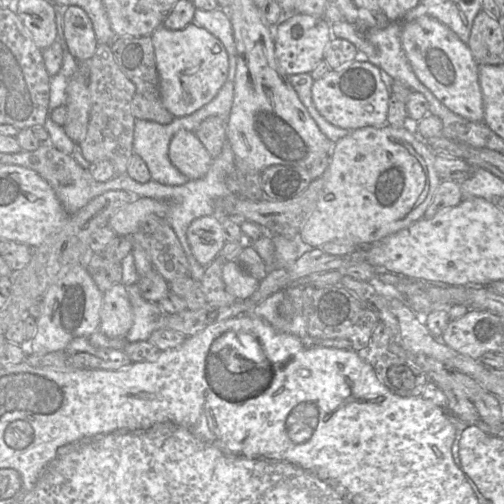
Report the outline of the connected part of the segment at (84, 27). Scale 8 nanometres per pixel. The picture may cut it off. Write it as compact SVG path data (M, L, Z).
M69 6L65 10L63 36L68 51L78 62L93 57L98 42L89 16L79 6Z

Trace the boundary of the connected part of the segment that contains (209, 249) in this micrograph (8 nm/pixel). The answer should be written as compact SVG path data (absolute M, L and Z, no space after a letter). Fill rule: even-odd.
M202 216L194 219L186 232L192 255L202 266L210 264L226 243L218 216Z

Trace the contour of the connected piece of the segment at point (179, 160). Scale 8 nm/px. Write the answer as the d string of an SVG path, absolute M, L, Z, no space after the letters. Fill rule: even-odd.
M176 132L168 146L171 163L189 180L199 179L208 172L213 158L194 132Z

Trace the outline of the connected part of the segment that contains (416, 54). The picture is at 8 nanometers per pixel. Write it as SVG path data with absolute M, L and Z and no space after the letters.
M427 15L403 22L400 40L413 72L441 103L469 121L483 122L479 64L466 43L445 24Z

